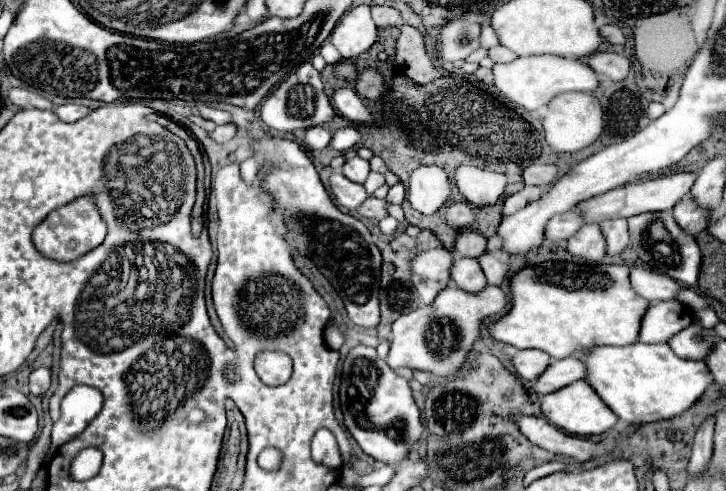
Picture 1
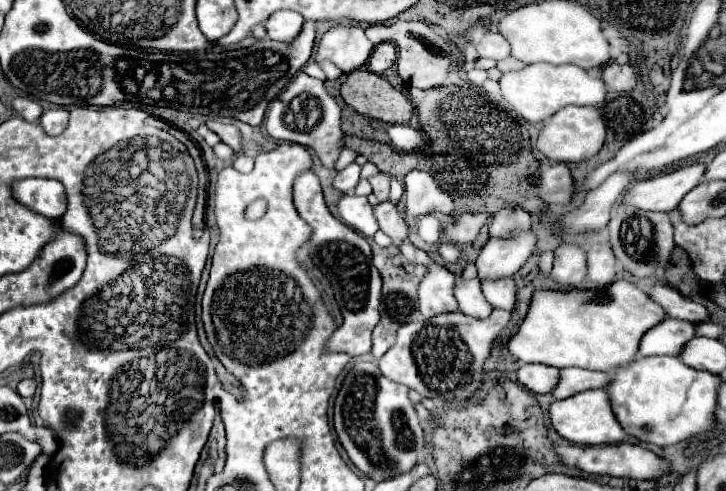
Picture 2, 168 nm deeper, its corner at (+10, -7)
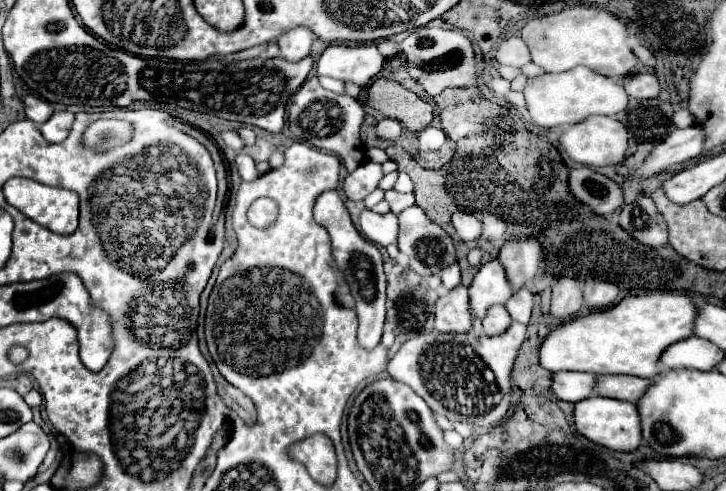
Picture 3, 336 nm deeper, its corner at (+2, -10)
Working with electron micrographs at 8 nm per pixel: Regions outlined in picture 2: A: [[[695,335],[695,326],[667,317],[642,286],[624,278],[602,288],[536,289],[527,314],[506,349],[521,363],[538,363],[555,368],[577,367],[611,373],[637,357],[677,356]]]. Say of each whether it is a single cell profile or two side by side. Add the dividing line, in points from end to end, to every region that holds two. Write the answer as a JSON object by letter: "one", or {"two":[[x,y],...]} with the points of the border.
{"A":{"two":[[666,317],[653,325],[639,339],[638,355]]}}

